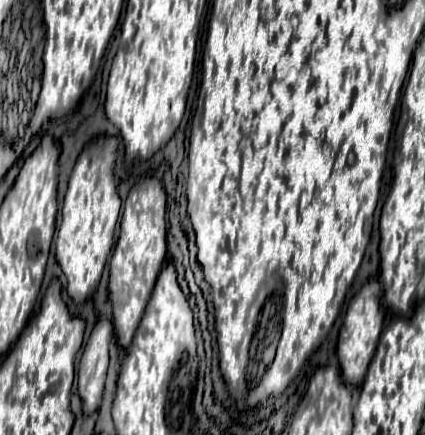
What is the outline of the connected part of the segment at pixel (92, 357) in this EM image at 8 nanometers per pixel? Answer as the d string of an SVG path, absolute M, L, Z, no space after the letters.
M98 320L84 350L78 372L78 394L82 398L86 416L96 412L102 402L106 370L108 370L110 338L112 338L112 324L108 320Z

